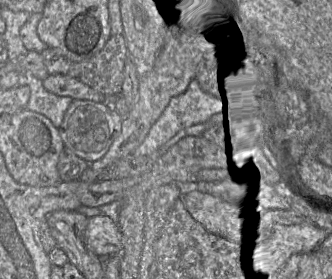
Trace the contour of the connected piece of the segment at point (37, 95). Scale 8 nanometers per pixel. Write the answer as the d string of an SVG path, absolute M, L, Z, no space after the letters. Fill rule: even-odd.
M19 72L18 85L30 87L27 108L47 117L56 128L60 128L65 113L74 101L70 97L58 96L48 92L43 81L29 72Z

